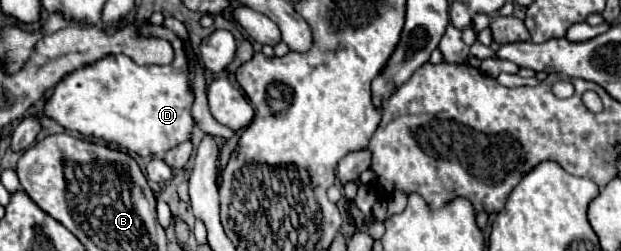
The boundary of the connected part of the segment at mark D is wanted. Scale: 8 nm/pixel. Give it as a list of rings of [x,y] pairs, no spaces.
[[[178,44],[178,48],[176,48],[176,58],[174,58],[174,62],[168,64],[168,66],[154,66],[154,64],[150,64],[150,66],[138,66],[132,58],[128,58],[128,56],[124,56],[124,54],[104,56],[102,60],[96,60],[96,62],[90,64],[90,66],[82,66],[82,68],[76,68],[74,72],[70,72],[70,74],[66,74],[66,76],[52,88],[50,98],[44,102],[42,116],[56,120],[60,126],[64,126],[64,128],[70,130],[70,132],[80,132],[84,138],[96,138],[96,140],[102,140],[102,142],[106,142],[106,144],[114,144],[114,146],[124,148],[124,150],[128,150],[128,152],[134,152],[134,154],[138,154],[138,156],[142,156],[142,158],[146,158],[146,156],[156,156],[156,154],[162,156],[166,150],[178,146],[178,144],[184,142],[184,140],[190,140],[190,132],[192,132],[192,126],[194,126],[194,120],[192,120],[192,114],[190,114],[190,106],[192,106],[192,102],[194,102],[194,94],[190,92],[190,82],[188,82],[188,72],[186,72],[186,70],[188,70],[186,54],[184,54],[184,50],[180,48],[180,44]]]

